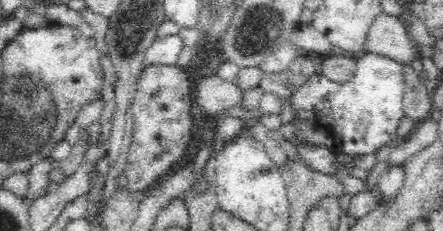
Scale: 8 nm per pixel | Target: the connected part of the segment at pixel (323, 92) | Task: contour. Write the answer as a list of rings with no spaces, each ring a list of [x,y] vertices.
[[[370,52],[356,55],[356,61],[354,77],[348,83],[335,83],[321,73],[313,74],[286,99],[296,113],[293,140],[310,148],[320,146],[346,155],[374,154],[392,141],[398,141],[397,129],[405,116],[403,65]]]

